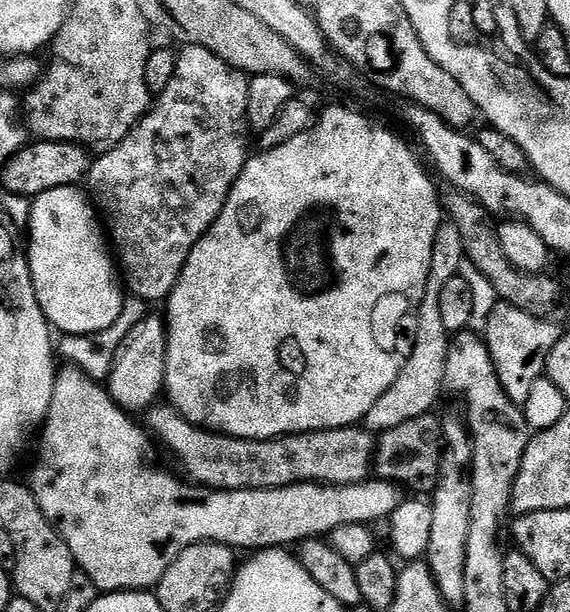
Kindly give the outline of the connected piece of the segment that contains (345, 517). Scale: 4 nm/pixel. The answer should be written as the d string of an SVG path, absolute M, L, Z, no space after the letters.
M64 366L57 371L56 385L52 401L48 407L48 415L44 417L42 431L39 433L40 453L36 456L36 465L32 468L32 481L30 487L42 514L48 519L58 535L66 542L70 554L76 560L77 569L89 577L96 584L101 593L109 592L139 592L141 590L155 589L160 583L162 574L186 550L195 544L226 544L233 550L240 548L252 548L251 550L267 550L269 548L283 549L285 546L299 545L309 538L324 538L338 526L347 524L375 525L376 521L391 517L392 511L402 503L401 489L395 484L389 484L386 480L379 478L369 479L363 484L351 484L350 486L334 486L333 484L295 484L284 486L274 490L242 490L241 492L217 492L215 488L201 488L185 482L179 475L171 476L160 468L152 465L153 441L149 433L143 427L135 424L133 417L124 409L119 408L112 400L112 395L107 387L99 380L92 380L80 367Z

